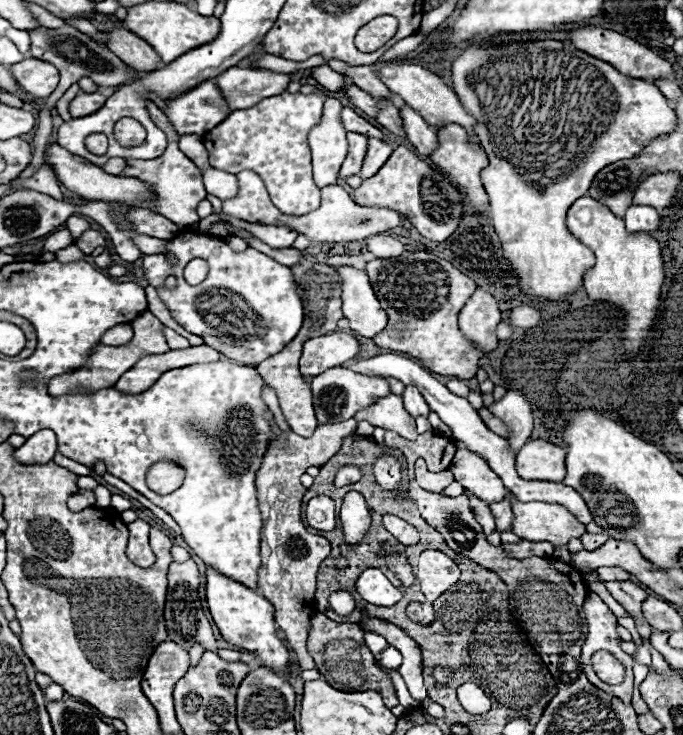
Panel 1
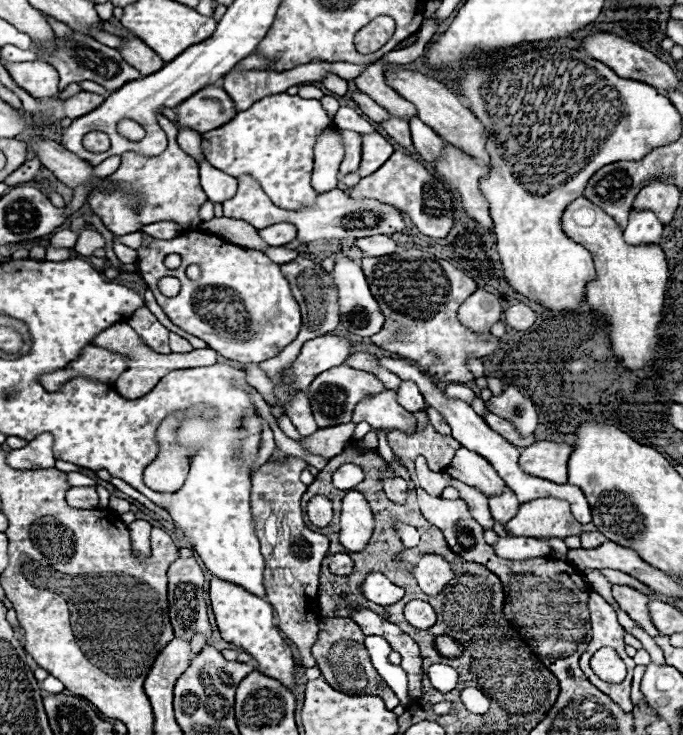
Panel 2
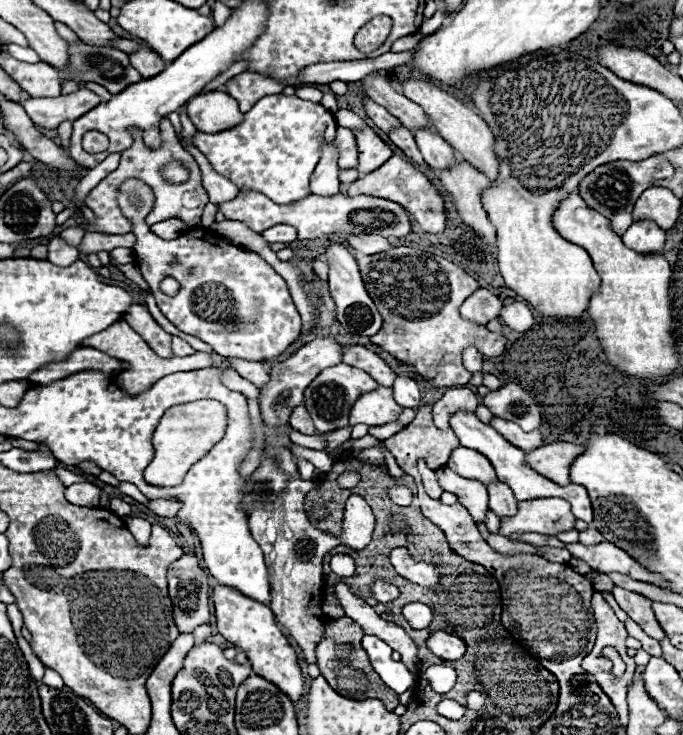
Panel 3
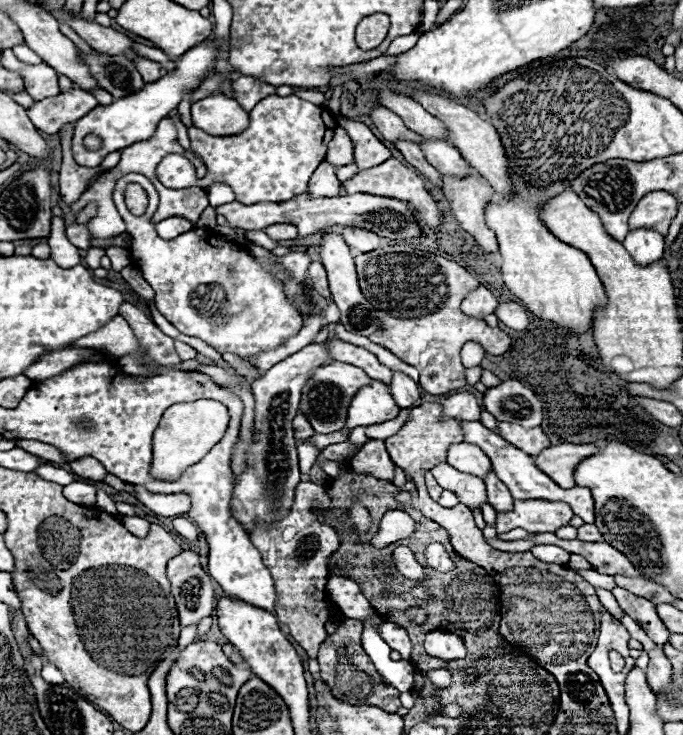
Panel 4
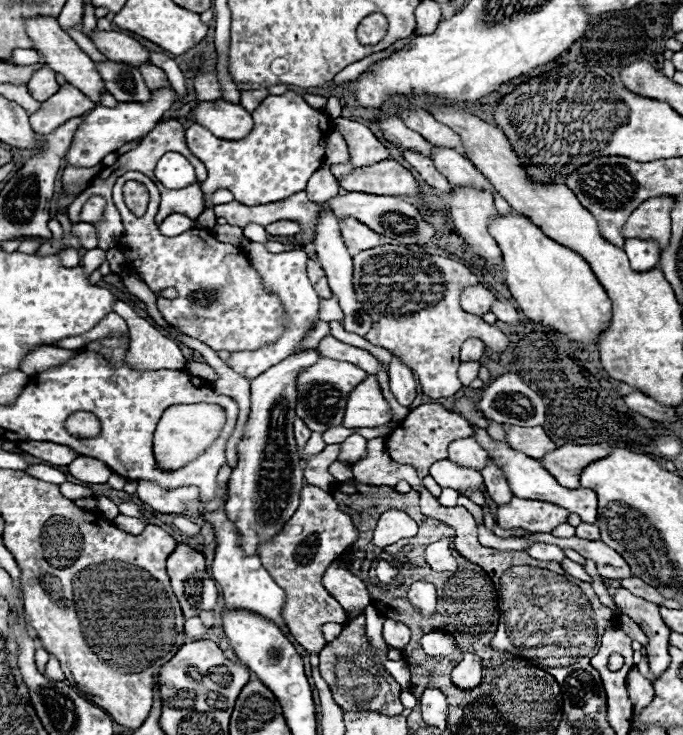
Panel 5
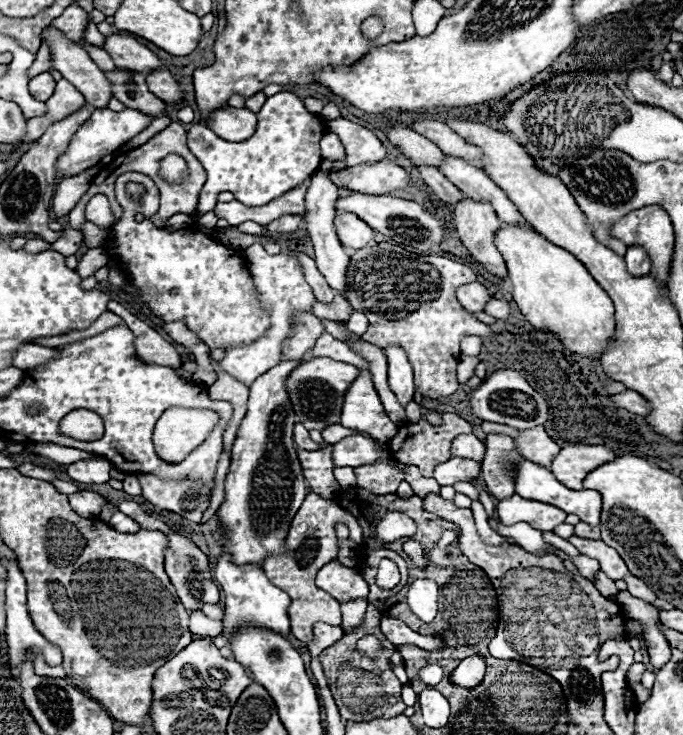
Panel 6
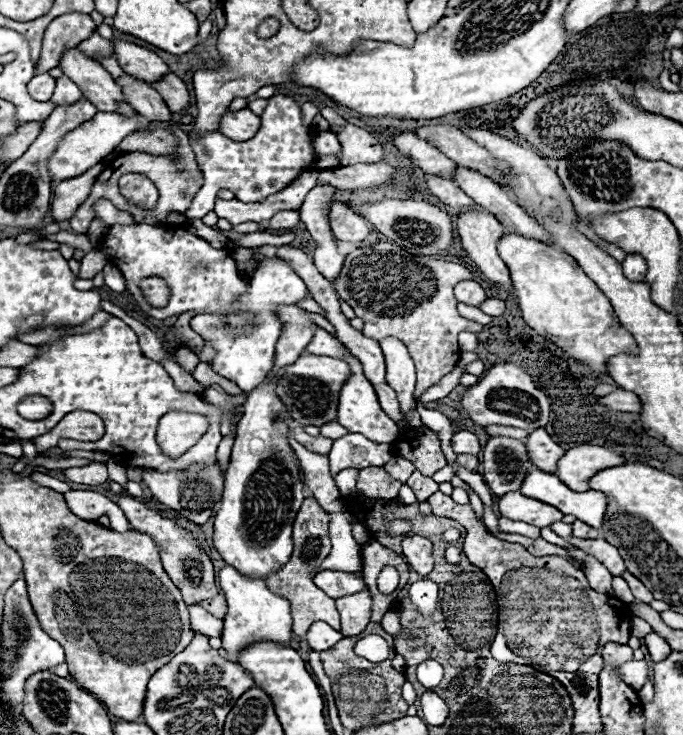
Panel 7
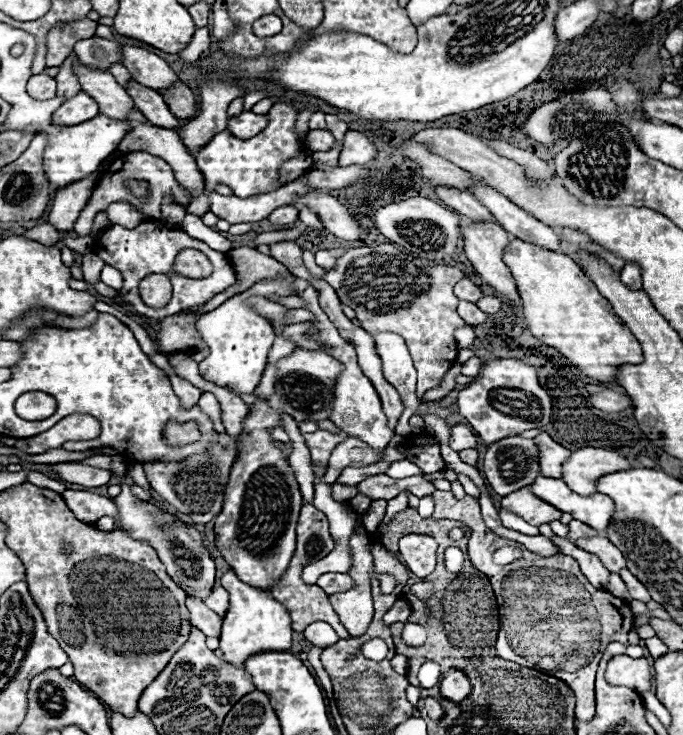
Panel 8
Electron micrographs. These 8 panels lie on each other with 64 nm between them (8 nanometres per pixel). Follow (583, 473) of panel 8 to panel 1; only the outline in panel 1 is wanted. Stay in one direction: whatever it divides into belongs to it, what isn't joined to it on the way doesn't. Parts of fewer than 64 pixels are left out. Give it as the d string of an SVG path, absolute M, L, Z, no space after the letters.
M528 440L516 452L516 472L524 480L562 482L566 476L564 458L564 448L554 446L546 440Z

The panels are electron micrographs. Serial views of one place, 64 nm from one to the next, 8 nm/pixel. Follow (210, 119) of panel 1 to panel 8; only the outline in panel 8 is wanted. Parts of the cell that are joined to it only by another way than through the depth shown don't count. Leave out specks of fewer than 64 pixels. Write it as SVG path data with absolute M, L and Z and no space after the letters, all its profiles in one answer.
M242 112L238 116L228 118L228 130L232 136L238 136L240 140L256 136L258 132L262 132L262 128L266 128L268 124L268 116L264 114L254 114L254 112Z

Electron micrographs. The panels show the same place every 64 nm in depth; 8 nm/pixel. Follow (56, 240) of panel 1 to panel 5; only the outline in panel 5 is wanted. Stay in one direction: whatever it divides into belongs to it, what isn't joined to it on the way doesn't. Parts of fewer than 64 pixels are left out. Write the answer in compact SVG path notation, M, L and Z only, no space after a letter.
M78 222L78 224L72 224L72 236L78 238L80 246L86 248L86 250L92 250L96 248L98 244L98 238L96 238L96 232L94 232L94 226L88 224L88 222Z

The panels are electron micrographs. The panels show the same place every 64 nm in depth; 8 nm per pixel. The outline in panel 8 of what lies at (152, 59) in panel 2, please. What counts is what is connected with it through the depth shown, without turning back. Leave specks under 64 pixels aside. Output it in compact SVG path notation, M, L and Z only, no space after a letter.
M176 82L172 84L170 88L166 88L162 92L170 112L176 116L176 118L182 118L182 120L190 120L196 116L196 98L192 94L192 90L184 84L184 82Z

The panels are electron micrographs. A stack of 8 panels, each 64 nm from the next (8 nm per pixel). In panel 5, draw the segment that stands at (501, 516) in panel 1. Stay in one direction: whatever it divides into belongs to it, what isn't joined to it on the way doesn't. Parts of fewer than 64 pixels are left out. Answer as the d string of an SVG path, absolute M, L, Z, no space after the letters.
M490 460L488 466L482 470L482 476L484 476L484 484L486 484L486 490L488 490L488 496L490 500L496 504L496 506L502 506L502 504L508 504L512 500L512 492L500 472L500 468Z

